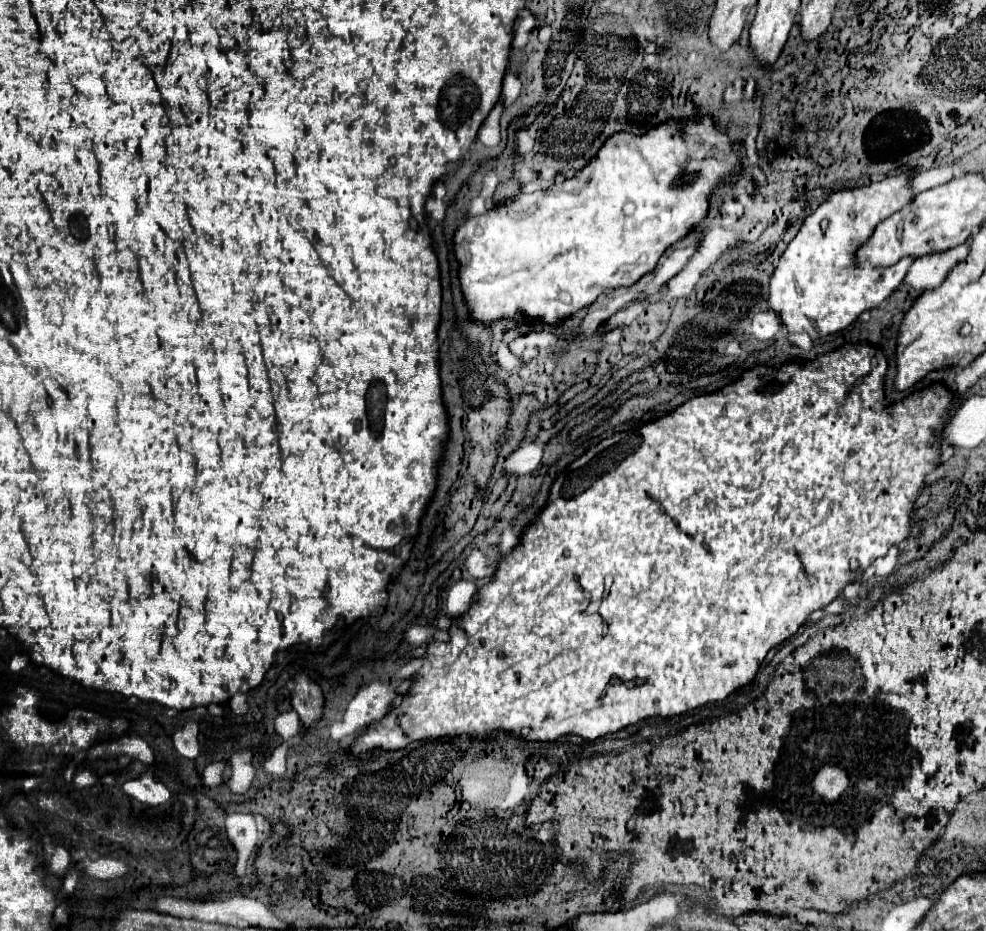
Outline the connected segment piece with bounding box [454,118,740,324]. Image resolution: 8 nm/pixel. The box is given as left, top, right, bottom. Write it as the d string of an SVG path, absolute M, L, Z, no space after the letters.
M698 118L690 124L684 126L684 134L682 134L682 126L676 122L666 122L660 124L652 130L648 130L642 136L636 134L628 134L628 132L618 132L612 138L608 138L608 142L600 148L598 156L582 168L580 174L576 174L570 180L564 180L560 184L554 184L552 188L548 188L546 192L534 192L534 194L520 194L520 198L516 200L508 200L506 204L498 204L494 210L482 214L482 216L474 216L468 218L456 232L454 236L454 254L460 262L460 284L466 296L466 304L468 310L472 314L474 320L480 322L494 322L500 318L510 318L516 324L522 318L528 320L540 320L546 324L558 324L564 318L568 318L570 314L574 314L576 310L590 306L598 294L604 288L618 288L618 286L632 286L640 276L644 276L646 272L652 272L658 264L658 258L664 254L664 250L682 240L696 222L704 220L708 214L708 198L710 194L716 190L718 186L718 178L720 180L732 180L732 176L736 174L740 164L740 150L738 146L734 146L724 132L720 132L710 118Z

